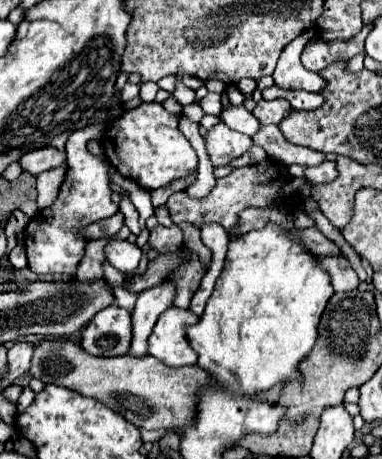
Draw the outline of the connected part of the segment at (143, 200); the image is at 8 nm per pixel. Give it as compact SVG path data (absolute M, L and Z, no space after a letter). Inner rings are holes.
M111 173L111 181L129 191L129 199L131 199L131 203L137 207L137 211L139 211L139 225L141 225L141 229L145 229L145 221L153 215L153 205L151 205L149 193L143 191L135 181L125 179L125 177L121 177L119 173Z

